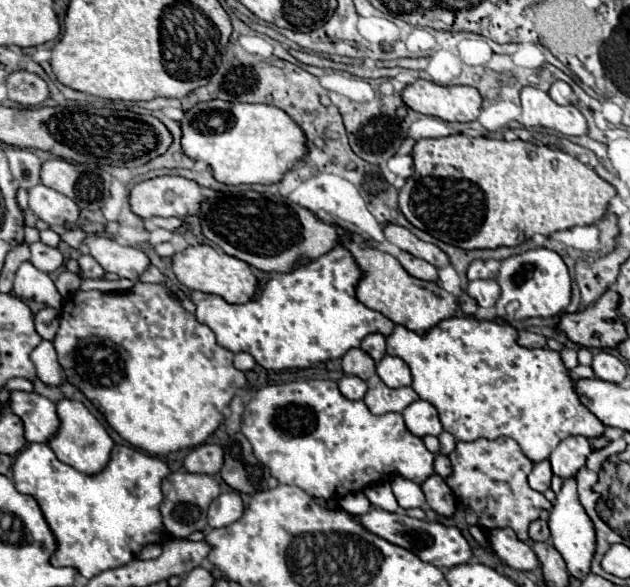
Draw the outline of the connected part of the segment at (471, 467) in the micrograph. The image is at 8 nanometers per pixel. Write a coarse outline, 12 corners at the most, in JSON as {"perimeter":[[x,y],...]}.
{"perimeter":[[458,442],[446,484],[468,524],[528,526],[552,504],[518,442]]}

